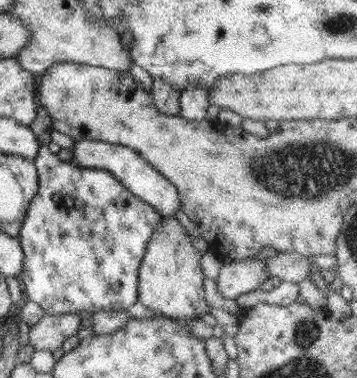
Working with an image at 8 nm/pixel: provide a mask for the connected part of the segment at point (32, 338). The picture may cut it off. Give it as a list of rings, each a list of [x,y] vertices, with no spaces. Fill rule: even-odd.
[[[46,313],[30,328],[28,342],[34,346],[34,350],[44,349],[54,351],[62,348],[63,343],[77,335],[80,329],[81,318],[78,314],[62,314],[48,316]]]

